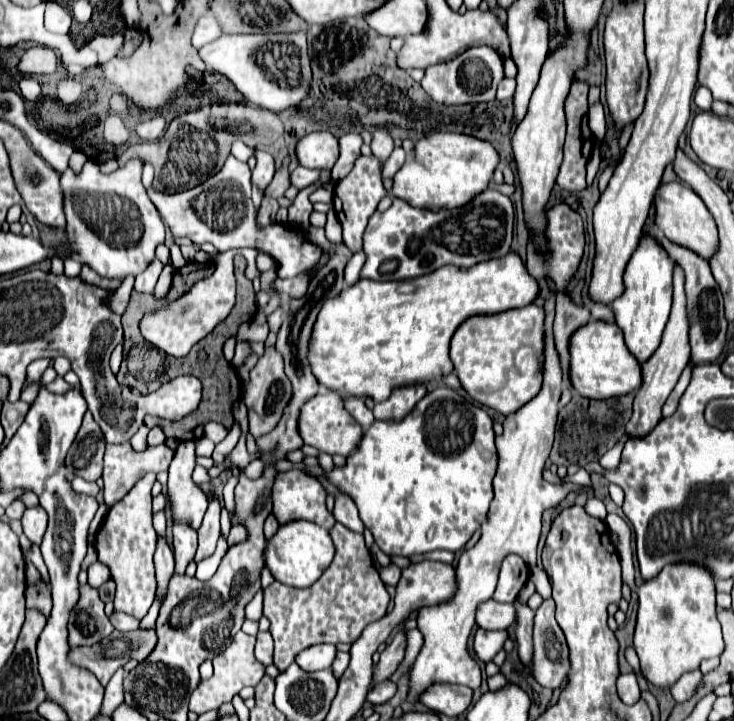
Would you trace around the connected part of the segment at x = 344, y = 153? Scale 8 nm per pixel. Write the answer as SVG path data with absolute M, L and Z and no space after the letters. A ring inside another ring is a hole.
M349 132L339 138L339 158L331 170L331 176L335 182L339 178L343 178L343 174L347 174L347 170L351 170L351 162L355 162L355 158L361 152L361 144L363 144L363 140L357 132Z

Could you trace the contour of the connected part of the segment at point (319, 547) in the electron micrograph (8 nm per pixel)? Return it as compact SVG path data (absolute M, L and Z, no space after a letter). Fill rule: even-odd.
M293 520L293 522L281 524L279 530L267 540L263 558L265 558L267 570L273 574L277 582L283 582L295 588L307 588L315 580L319 580L319 576L331 564L333 554L335 554L335 548L327 530L307 520Z

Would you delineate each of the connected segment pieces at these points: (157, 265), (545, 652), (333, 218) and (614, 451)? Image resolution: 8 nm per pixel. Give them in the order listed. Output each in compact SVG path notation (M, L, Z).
M155 258L151 262L151 268L147 268L143 274L139 274L139 278L135 278L135 286L133 288L137 292L141 292L141 294L151 294L155 284L157 284L157 278L159 278L161 270L163 270L163 264Z
M545 600L535 612L533 624L533 662L521 672L531 676L543 688L559 688L569 670L569 654L565 636L555 622L555 604Z
M330 210L327 214L327 222L324 227L325 236L329 242L341 242L341 224L337 220L337 216L334 210Z
M624 435L618 443L609 451L607 451L599 460L599 463L602 467L606 469L614 469L618 466L621 459L621 453L624 447L624 444L630 437Z

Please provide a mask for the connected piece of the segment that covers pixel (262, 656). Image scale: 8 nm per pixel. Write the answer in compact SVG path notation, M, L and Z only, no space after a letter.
M259 632L257 634L257 644L255 644L255 656L259 662L273 664L273 638L269 632Z

